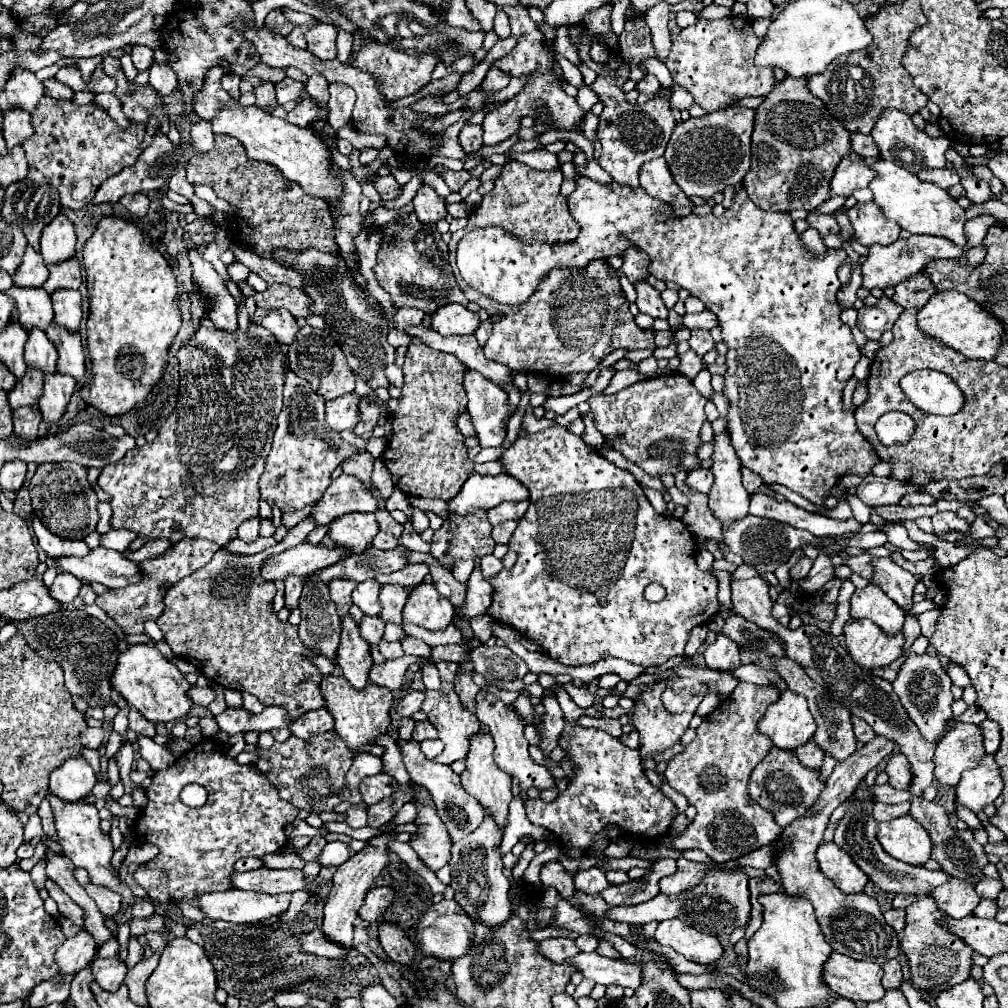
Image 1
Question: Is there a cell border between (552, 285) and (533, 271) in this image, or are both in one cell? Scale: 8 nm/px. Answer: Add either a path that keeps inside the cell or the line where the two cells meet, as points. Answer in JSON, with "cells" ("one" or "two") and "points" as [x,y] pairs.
{"cells":"two","points":[[476,291],[498,303],[520,306],[531,298],[542,282],[542,279],[552,269],[582,268],[590,261],[607,258]]}

